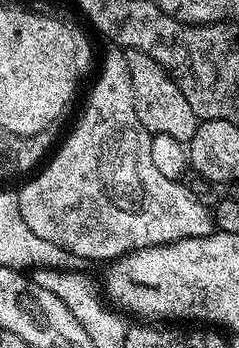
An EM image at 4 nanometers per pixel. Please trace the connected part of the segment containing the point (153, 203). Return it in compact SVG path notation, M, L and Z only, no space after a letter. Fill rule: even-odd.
M108 49L112 50L104 54L100 75L88 94L88 103L80 114L80 123L69 132L64 143L59 143L60 151L58 146L43 169L29 177L25 181L29 182L18 190L22 219L30 232L64 248L66 252L88 257L92 264L108 264L123 254L142 248L187 238L204 238L214 230L211 209L203 206L185 188L183 181L162 176L162 172L154 168L154 159L150 157L152 135L142 128L142 120L138 120L138 112L134 112L134 92L124 50Z

